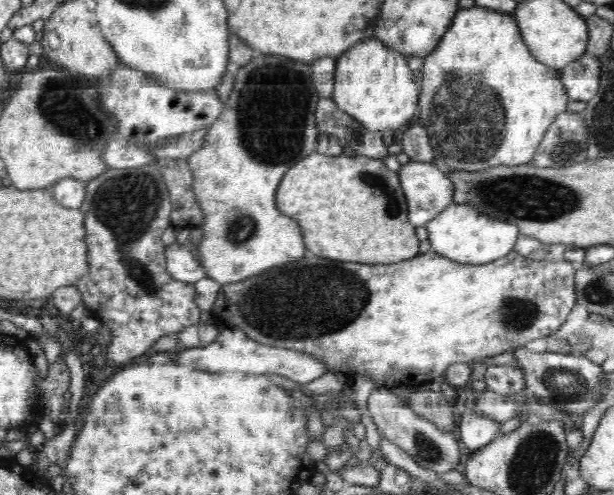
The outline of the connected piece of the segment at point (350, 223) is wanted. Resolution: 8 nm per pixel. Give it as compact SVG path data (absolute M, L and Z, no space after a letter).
M317 151L299 160L283 176L276 191L275 203L281 212L293 216L302 228L309 253L339 261L389 264L419 255L419 239L408 218L408 205L398 172L391 171L380 159L360 154L355 156L323 155Z

